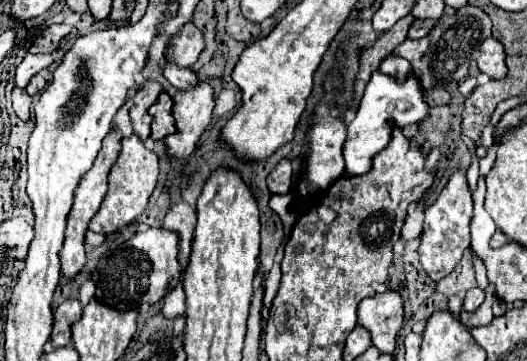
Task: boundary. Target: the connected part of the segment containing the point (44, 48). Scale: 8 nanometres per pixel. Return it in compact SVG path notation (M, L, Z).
M51 24L43 34L39 34L35 38L35 42L31 44L29 52L31 54L51 54L59 48L59 42L71 32L71 26L67 24Z

